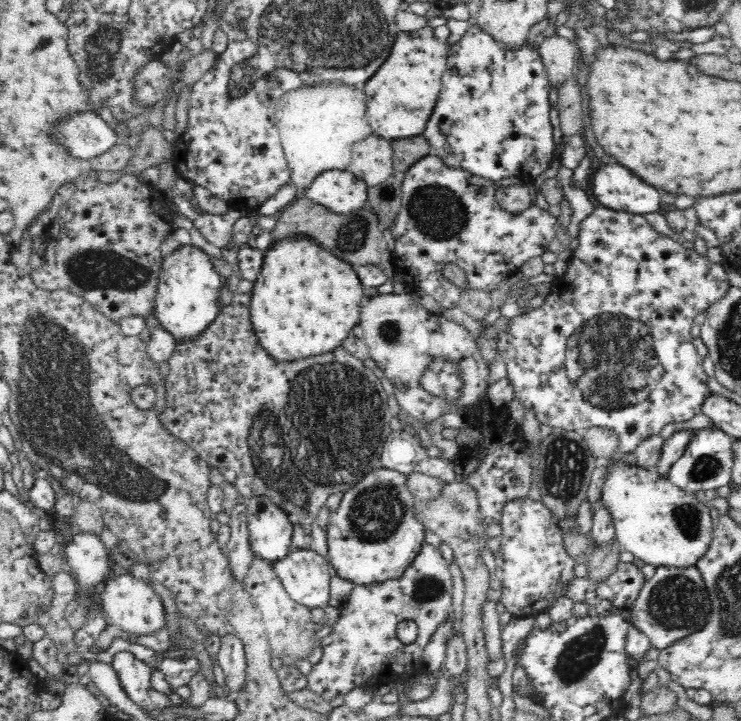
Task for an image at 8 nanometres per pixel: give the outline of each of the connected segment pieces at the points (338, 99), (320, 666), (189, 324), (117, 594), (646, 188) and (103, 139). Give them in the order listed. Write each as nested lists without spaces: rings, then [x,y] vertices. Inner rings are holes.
[[[330,82],[306,87],[302,84],[285,87],[275,95],[275,124],[279,128],[281,145],[290,171],[290,183],[296,190],[307,190],[322,172],[346,171],[353,155],[353,146],[372,135],[367,119],[367,99],[364,88]]]
[[[423,542],[414,560],[404,569],[402,576],[374,584],[355,584],[346,601],[339,607],[338,620],[326,629],[318,639],[318,649],[313,658],[313,666],[307,674],[307,688],[318,694],[324,705],[333,703],[339,695],[348,694],[356,688],[388,688],[390,680],[406,680],[423,675],[424,650],[428,643],[435,641],[436,630],[450,620],[459,601],[459,580],[448,561],[442,557],[441,550],[432,544]],[[400,622],[416,622],[417,638],[411,644],[404,644],[396,630]]]
[[[199,241],[182,246],[164,259],[152,313],[158,324],[178,343],[190,343],[198,339],[217,319],[221,309],[219,301],[224,273],[224,269],[205,254]]]
[[[126,571],[108,580],[101,598],[102,608],[106,611],[106,619],[114,632],[139,638],[140,636],[152,636],[158,630],[166,628],[166,610],[164,610],[160,594],[156,594],[152,586],[146,584],[144,580],[128,575]]]
[[[606,161],[592,177],[596,200],[608,208],[625,210],[639,215],[658,212],[666,198],[663,191],[646,184],[628,168]]]
[[[92,112],[79,113],[66,120],[58,128],[57,136],[61,136],[61,142],[68,145],[72,155],[85,161],[125,143],[108,122]]]

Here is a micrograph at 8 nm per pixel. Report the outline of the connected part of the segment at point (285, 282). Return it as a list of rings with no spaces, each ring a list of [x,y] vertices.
[[[307,237],[280,240],[267,251],[257,279],[250,292],[249,319],[260,346],[276,362],[320,356],[336,350],[359,324],[364,286],[350,263],[336,257]]]

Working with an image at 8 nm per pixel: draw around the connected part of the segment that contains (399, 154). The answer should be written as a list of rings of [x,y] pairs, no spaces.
[[[422,134],[408,139],[392,140],[393,168],[403,175],[415,162],[432,154],[430,143]]]

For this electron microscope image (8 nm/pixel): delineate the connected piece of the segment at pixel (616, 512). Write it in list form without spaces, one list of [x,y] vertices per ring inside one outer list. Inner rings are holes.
[[[622,464],[615,465],[610,471],[608,479],[600,496],[610,508],[615,523],[615,535],[625,550],[626,557],[642,559],[646,566],[668,568],[690,568],[698,560],[704,558],[710,550],[714,536],[715,520],[712,518],[714,510],[709,502],[700,500],[696,494],[682,491],[671,484],[657,469],[644,469],[640,466]]]

